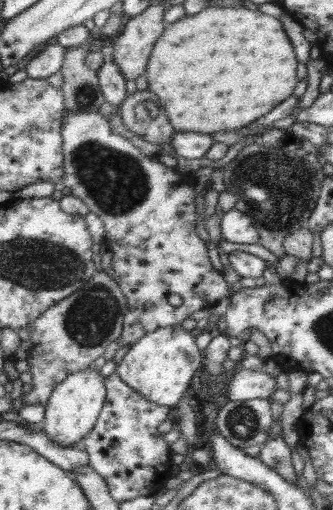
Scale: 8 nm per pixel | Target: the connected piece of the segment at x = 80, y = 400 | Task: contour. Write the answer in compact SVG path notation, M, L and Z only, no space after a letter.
M94 364L82 371L71 373L59 383L45 405L45 418L42 421L43 432L52 441L62 447L81 446L86 435L94 429L97 417L106 399L104 377L92 370Z

